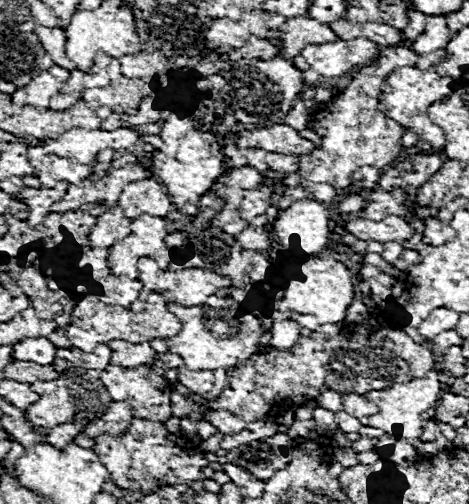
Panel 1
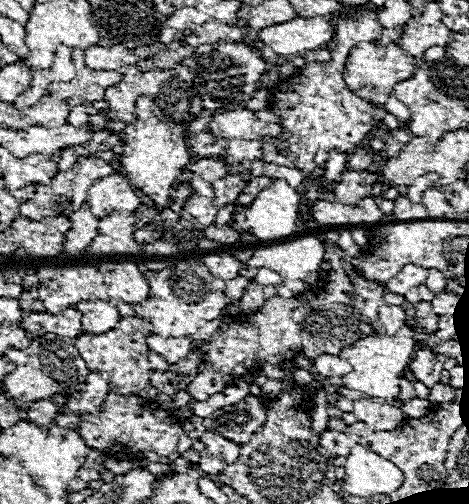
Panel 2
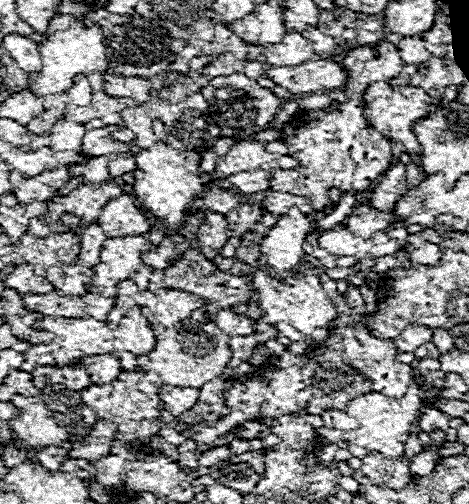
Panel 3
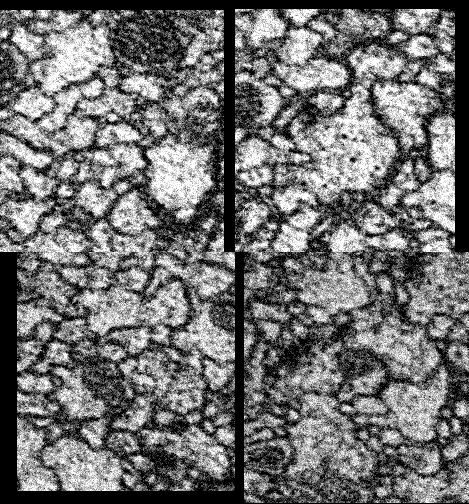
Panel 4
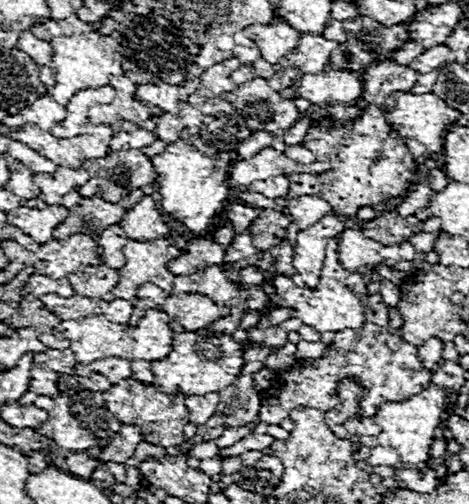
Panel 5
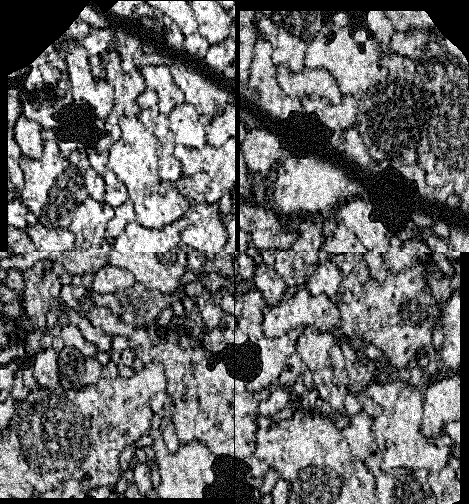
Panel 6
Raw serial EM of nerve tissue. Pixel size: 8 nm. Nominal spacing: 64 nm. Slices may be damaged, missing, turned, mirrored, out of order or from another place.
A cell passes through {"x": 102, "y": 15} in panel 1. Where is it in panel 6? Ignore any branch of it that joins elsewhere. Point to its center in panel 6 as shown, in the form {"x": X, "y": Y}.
{"x": 351, "y": 56}

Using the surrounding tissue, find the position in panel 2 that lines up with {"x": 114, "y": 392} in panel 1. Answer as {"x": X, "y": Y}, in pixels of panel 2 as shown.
{"x": 87, "y": 359}

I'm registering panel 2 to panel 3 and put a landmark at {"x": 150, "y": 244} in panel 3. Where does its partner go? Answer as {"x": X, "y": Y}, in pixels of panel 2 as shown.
{"x": 141, "y": 222}

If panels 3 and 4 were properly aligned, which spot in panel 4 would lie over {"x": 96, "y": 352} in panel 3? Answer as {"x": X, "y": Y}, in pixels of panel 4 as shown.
{"x": 133, "y": 323}

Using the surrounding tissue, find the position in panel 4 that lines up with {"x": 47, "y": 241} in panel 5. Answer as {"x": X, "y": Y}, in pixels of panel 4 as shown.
{"x": 35, "y": 234}

